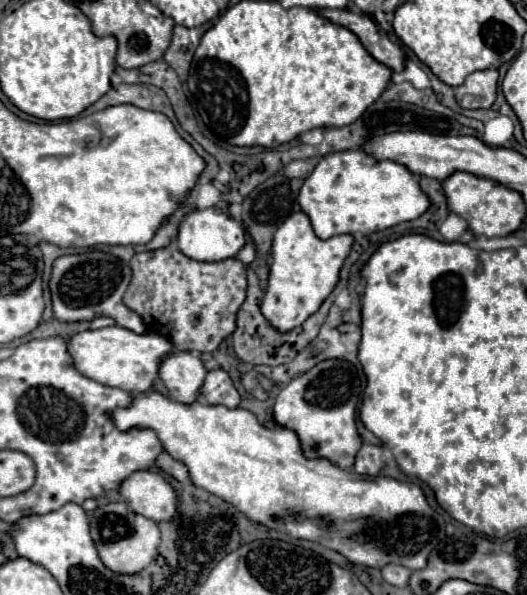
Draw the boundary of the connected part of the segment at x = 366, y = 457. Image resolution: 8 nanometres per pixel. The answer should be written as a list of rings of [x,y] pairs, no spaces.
[[[373,444],[361,446],[361,450],[355,456],[353,470],[363,476],[377,476],[381,472],[381,468],[383,468],[381,446],[373,446]]]

